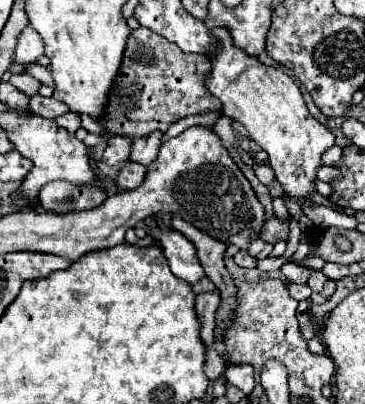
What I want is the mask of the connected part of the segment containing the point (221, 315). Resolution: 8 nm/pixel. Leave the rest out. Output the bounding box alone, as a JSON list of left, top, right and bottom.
[172,216,238,334]

